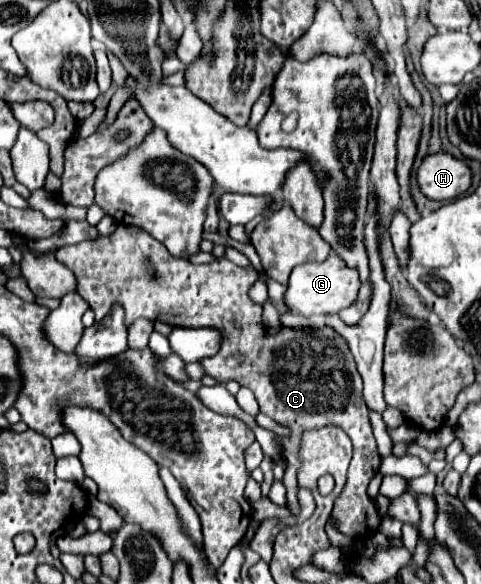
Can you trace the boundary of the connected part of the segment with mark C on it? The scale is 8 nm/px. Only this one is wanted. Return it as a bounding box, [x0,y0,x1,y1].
[54,225,380,535]

